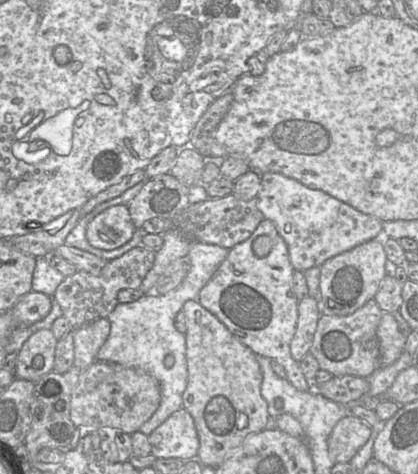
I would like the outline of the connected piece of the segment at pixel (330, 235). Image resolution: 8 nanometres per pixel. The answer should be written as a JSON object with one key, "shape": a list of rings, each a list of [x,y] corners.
{"shape":[[[267,172],[260,175],[257,206],[264,218],[275,224],[284,239],[294,270],[304,272],[321,267],[326,260],[340,253],[364,242],[382,239],[382,221],[378,218],[280,173]]]}

